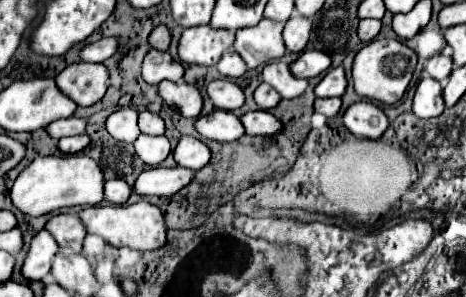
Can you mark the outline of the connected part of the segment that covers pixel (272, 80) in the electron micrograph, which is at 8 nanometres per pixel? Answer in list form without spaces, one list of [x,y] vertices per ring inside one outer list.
[[[274,61],[274,63],[268,63],[262,71],[262,77],[268,85],[272,85],[274,89],[278,89],[278,93],[282,95],[282,99],[294,99],[294,97],[300,97],[306,87],[310,85],[308,79],[298,79],[290,73],[288,65],[282,63],[282,61]]]

